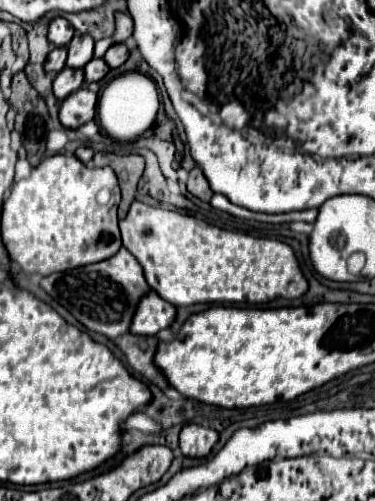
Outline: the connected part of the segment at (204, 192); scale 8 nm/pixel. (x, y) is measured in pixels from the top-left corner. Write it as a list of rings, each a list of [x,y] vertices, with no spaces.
[[[195,166],[195,168],[189,172],[187,190],[189,190],[189,192],[195,196],[195,198],[199,198],[199,200],[203,200],[203,202],[209,202],[209,200],[211,200],[213,192],[211,192],[211,188],[209,188],[209,182],[205,180],[203,172],[199,170],[199,166]]]

